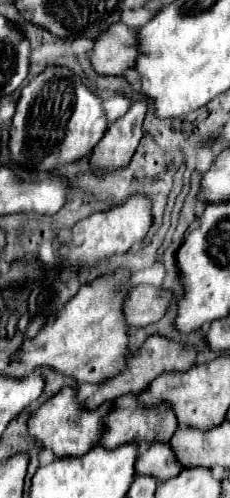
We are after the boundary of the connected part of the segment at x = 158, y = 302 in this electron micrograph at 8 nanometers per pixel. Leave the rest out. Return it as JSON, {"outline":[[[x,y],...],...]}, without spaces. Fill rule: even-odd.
{"outline":[[[135,285],[129,291],[127,303],[125,303],[127,323],[131,327],[147,327],[151,323],[157,323],[167,313],[171,299],[173,299],[173,293],[165,291],[163,287]]]}

